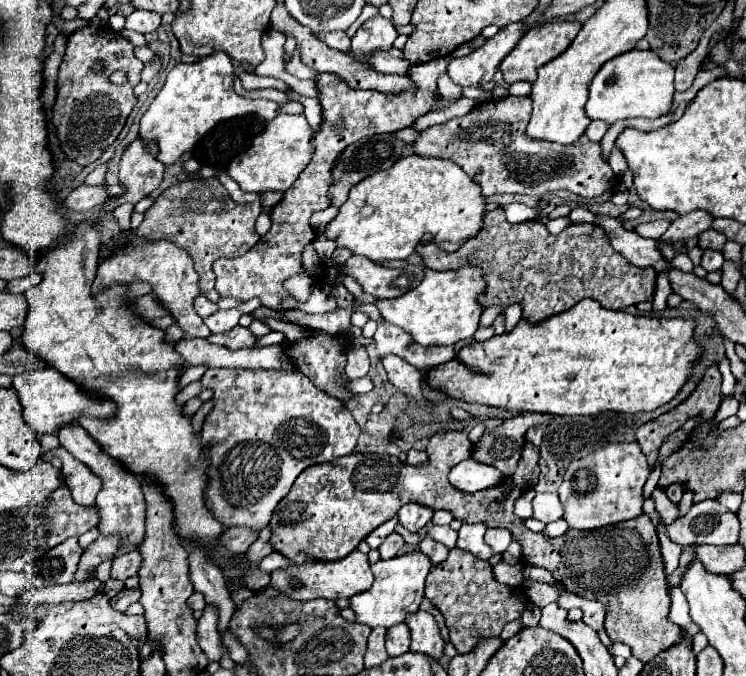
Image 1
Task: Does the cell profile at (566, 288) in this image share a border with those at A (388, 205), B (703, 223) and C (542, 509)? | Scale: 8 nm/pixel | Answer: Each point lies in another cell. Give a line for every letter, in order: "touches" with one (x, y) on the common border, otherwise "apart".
A: touches (461, 244)
B: apart
C: apart

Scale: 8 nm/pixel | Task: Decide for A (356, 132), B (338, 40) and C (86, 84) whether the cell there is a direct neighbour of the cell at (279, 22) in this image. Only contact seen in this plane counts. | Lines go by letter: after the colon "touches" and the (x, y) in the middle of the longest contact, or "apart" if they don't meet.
A: touches (402, 91)
B: touches (327, 45)
C: apart

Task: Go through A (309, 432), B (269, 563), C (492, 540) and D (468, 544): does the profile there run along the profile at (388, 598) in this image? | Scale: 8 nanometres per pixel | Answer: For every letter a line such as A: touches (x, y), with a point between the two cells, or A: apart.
A: apart
B: apart
C: apart
D: apart

